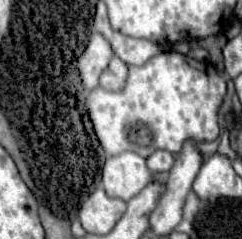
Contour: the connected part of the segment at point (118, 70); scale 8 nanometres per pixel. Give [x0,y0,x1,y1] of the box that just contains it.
[100,57,128,89]

